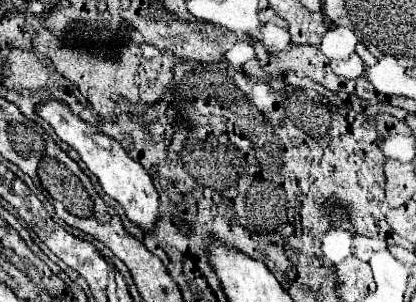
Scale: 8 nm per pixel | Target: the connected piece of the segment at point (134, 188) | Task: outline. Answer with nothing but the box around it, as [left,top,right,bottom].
[35,100,159,230]

